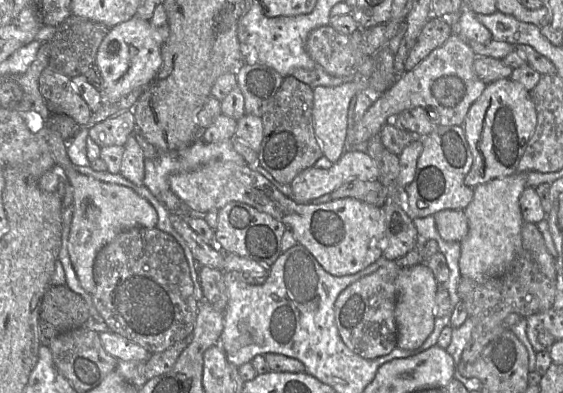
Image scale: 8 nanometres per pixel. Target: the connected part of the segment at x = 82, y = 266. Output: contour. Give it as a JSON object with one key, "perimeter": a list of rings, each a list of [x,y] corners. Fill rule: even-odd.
{"perimeter":[[[50,118],[47,143],[57,166],[60,166],[63,169],[68,181],[73,187],[74,212],[68,239],[68,253],[71,260],[71,264],[76,272],[81,286],[86,292],[92,295],[95,290],[93,266],[98,252],[124,230],[133,227],[156,227],[158,222],[158,215],[155,208],[146,199],[138,195],[132,189],[118,184],[101,182],[90,176],[86,176],[79,173],[76,170],[76,166],[71,162],[68,156],[67,143],[61,138],[58,133],[53,130],[50,130]]]}

